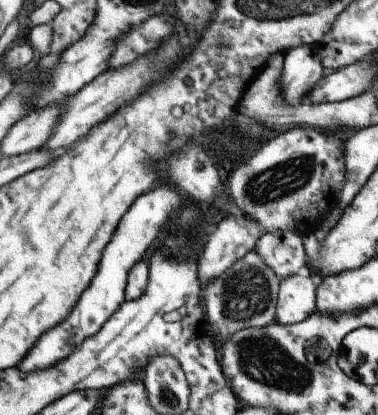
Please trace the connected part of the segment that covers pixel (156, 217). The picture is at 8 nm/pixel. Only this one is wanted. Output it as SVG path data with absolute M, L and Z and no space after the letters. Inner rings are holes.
M160 186L152 192L148 192L146 196L138 196L132 202L132 206L120 218L110 242L106 244L102 258L100 258L100 264L98 264L98 270L96 270L90 286L82 292L82 296L78 298L76 306L68 314L68 318L38 338L34 348L18 364L18 368L22 372L35 371L55 365L55 362L66 358L82 340L100 330L100 326L110 318L110 314L118 309L124 300L124 280L126 280L128 270L134 266L134 262L138 262L142 258L146 248L152 244L152 240L158 238L160 230L166 226L170 214L174 210L178 210L178 206L180 206L178 194L174 190L168 190L166 186Z

